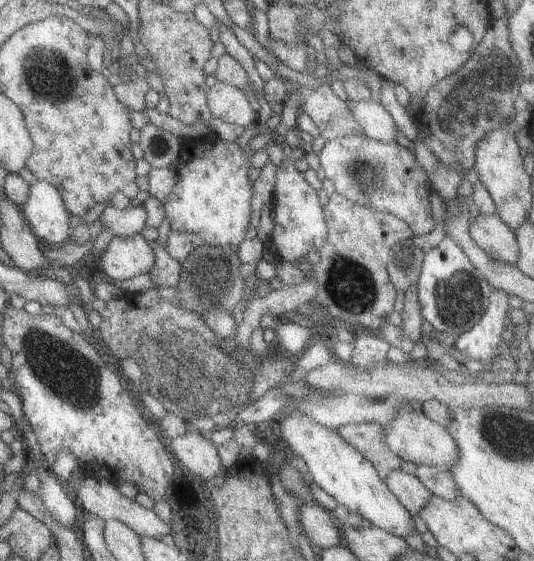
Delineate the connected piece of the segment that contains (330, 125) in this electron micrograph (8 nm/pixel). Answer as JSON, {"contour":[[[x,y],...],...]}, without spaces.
{"contour":[[[321,84],[313,92],[303,92],[299,112],[305,112],[313,120],[325,142],[361,132],[361,126],[353,120],[347,102],[339,100],[329,90],[329,84]]]}

